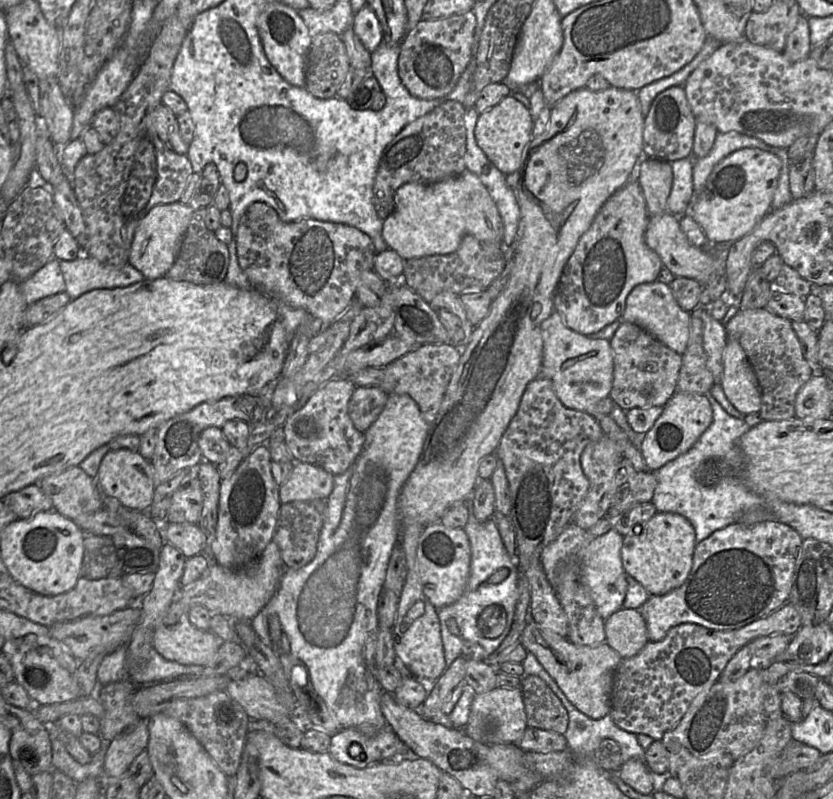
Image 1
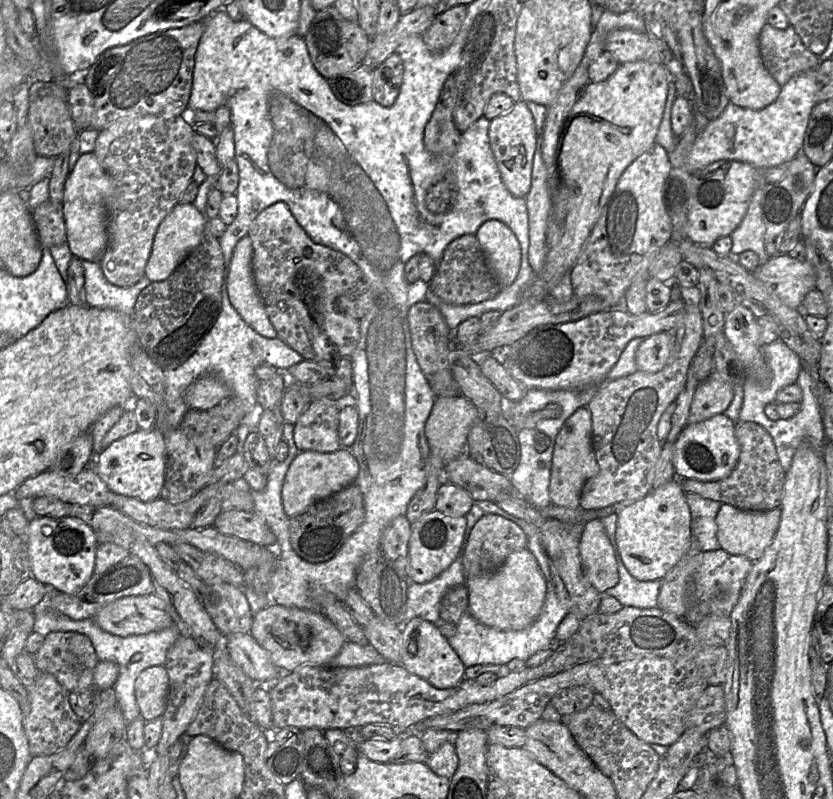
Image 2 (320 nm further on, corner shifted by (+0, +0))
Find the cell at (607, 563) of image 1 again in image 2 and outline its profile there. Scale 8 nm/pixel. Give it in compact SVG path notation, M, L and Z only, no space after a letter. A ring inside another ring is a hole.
M617 554L618 583L607 589L603 595L616 598L623 607L654 608L661 587L661 580L639 581L625 568L620 554Z

